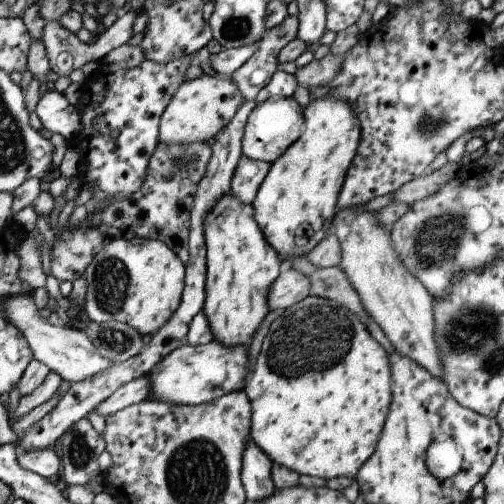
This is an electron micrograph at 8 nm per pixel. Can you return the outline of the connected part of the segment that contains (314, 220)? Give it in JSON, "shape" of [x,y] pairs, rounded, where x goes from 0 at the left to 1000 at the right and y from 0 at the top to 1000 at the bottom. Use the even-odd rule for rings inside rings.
{"shape":[[[643,192],[629,200],[617,200],[599,216],[599,234],[603,236],[603,254],[597,268],[567,302],[562,302],[554,315],[538,323],[538,333],[498,401],[502,413],[502,433],[514,456],[522,460],[538,492],[550,500],[550,510],[558,522],[567,522],[569,512],[585,508],[607,508],[625,484],[639,476],[653,456],[663,427],[667,425],[665,401],[673,387],[673,377],[681,367],[687,339],[696,327],[696,317],[704,310],[716,262],[712,240],[696,214],[700,198],[694,194],[657,196]]]}

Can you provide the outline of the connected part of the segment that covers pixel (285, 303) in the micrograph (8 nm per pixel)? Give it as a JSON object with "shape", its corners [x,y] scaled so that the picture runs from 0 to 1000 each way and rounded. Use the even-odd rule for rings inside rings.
{"shape":[[[562,528],[556,546],[538,560],[534,579],[530,579],[530,611],[534,617],[544,613],[569,613],[581,603],[595,599],[611,587],[615,575],[615,556],[601,548],[597,540],[581,536],[571,528]]]}

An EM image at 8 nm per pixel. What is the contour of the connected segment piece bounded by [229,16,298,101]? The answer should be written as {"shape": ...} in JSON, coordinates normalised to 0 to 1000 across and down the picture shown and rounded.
{"shape":[[[569,32],[552,52],[526,58],[496,115],[454,151],[486,200],[502,200],[530,171],[548,143],[552,103],[587,77],[589,60],[587,32]]]}

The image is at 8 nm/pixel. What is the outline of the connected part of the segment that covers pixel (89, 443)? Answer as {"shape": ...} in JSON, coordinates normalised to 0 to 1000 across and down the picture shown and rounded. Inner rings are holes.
{"shape":[[[173,829],[143,841],[109,883],[125,927],[127,960],[165,964],[198,940],[194,905],[206,885],[204,867],[181,847]]]}

